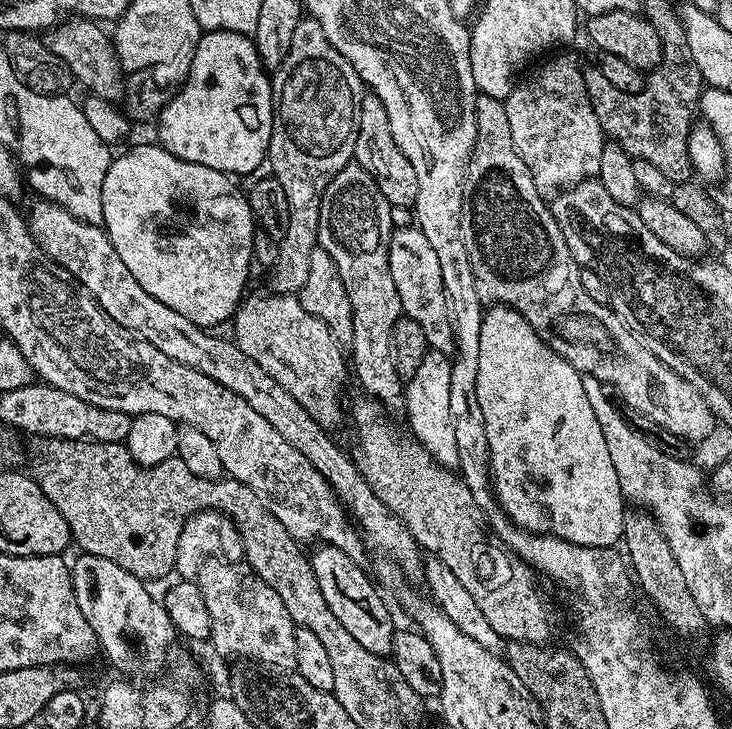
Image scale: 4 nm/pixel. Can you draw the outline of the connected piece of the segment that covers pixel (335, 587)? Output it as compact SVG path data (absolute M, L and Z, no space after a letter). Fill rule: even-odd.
M320 544L317 549L316 553L311 553L310 559L314 578L318 578L318 587L322 589L322 598L326 598L326 606L330 606L334 618L338 618L338 622L342 622L342 626L346 626L349 634L362 646L366 646L370 654L387 657L391 653L398 628L392 625L392 612L379 596L381 593L373 577L369 573L368 577L360 569L361 565L342 550L329 544Z

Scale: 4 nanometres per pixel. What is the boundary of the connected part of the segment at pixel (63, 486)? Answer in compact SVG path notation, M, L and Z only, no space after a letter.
M56 436L41 439L39 443L40 453L32 460L30 475L35 480L36 485L42 490L42 494L46 494L46 498L50 498L50 502L54 502L54 506L58 506L58 514L62 514L62 518L66 518L66 526L70 526L70 534L75 547L80 547L79 551L81 553L89 552L95 556L110 558L110 562L118 562L118 566L122 566L122 570L130 570L130 574L134 574L145 582L153 582L152 580L160 580L163 576L173 575L175 544L178 542L178 536L182 533L182 528L186 525L187 520L196 512L219 509L233 523L240 520L240 482L231 478L221 478L219 480L198 478L198 474L190 474L190 469L186 467L186 462L182 462L177 455L166 458L166 462L158 462L158 466L153 468L143 468L138 462L132 460L132 455L129 454L124 444L103 444L97 440L60 440Z

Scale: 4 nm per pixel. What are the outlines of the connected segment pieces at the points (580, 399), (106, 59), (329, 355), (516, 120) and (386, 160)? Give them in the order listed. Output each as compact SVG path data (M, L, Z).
M498 304L489 307L482 318L476 385L482 419L486 421L492 491L505 516L527 532L557 536L578 546L616 548L624 534L626 501L622 486L618 486L618 470L614 470L602 426L598 426L598 418L594 418L586 390L582 390L582 373L570 366L567 358L559 356L518 310Z
M72 16L56 25L55 28L47 29L42 39L62 62L72 72L72 79L77 85L81 84L91 95L113 102L124 99L124 82L126 73L120 66L120 59L116 48L112 45L112 37L106 31L103 32L97 21L89 20L86 16Z
M265 292L244 296L231 321L230 327L233 332L231 335L243 353L254 358L266 373L270 374L279 385L284 386L306 408L310 417L320 423L324 429L332 430L335 424L346 416L346 404L340 401L340 395L344 392L344 383L350 380L350 364L346 359L345 349L330 334L326 322L314 318L314 314L306 311L295 295Z
M560 56L533 76L527 76L517 83L504 105L514 146L522 162L526 162L536 187L541 193L556 194L593 179L600 170L606 133L591 105L589 81L583 70L570 57Z
M365 91L360 100L360 113L356 119L356 154L355 163L361 164L376 179L378 190L387 198L392 207L411 209L418 194L418 178L414 174L414 166L398 150L398 142L394 142L394 134L390 134L390 117L386 114L386 106L382 106L382 98L373 92Z

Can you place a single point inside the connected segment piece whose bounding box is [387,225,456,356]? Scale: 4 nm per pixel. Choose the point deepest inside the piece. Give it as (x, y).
(414, 266)

